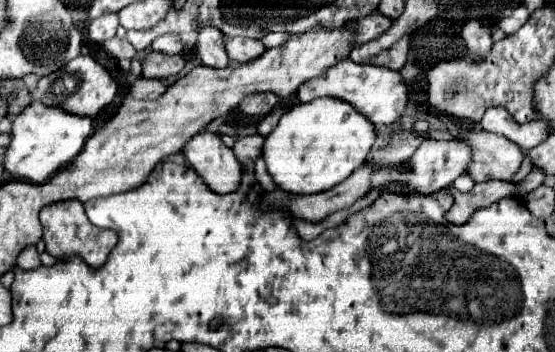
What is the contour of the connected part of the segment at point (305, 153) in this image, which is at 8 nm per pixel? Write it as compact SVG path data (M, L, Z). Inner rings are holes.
M321 97L291 107L279 119L273 133L265 137L263 155L267 171L279 189L293 195L309 195L333 189L337 183L345 181L345 177L365 163L373 143L375 125L369 117L341 99Z

